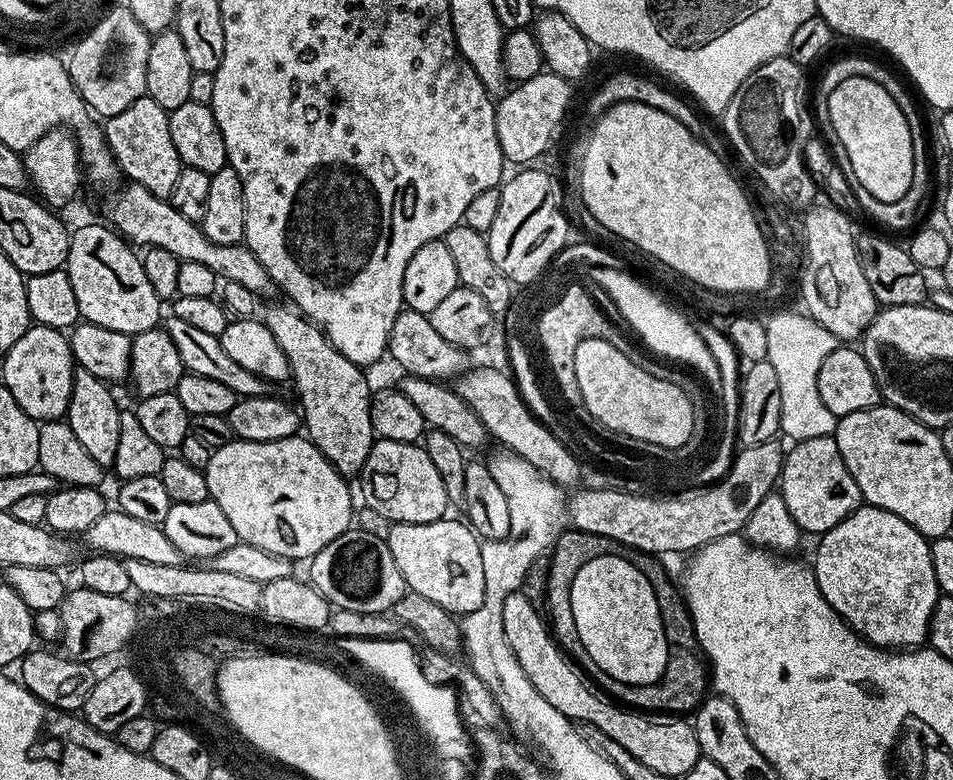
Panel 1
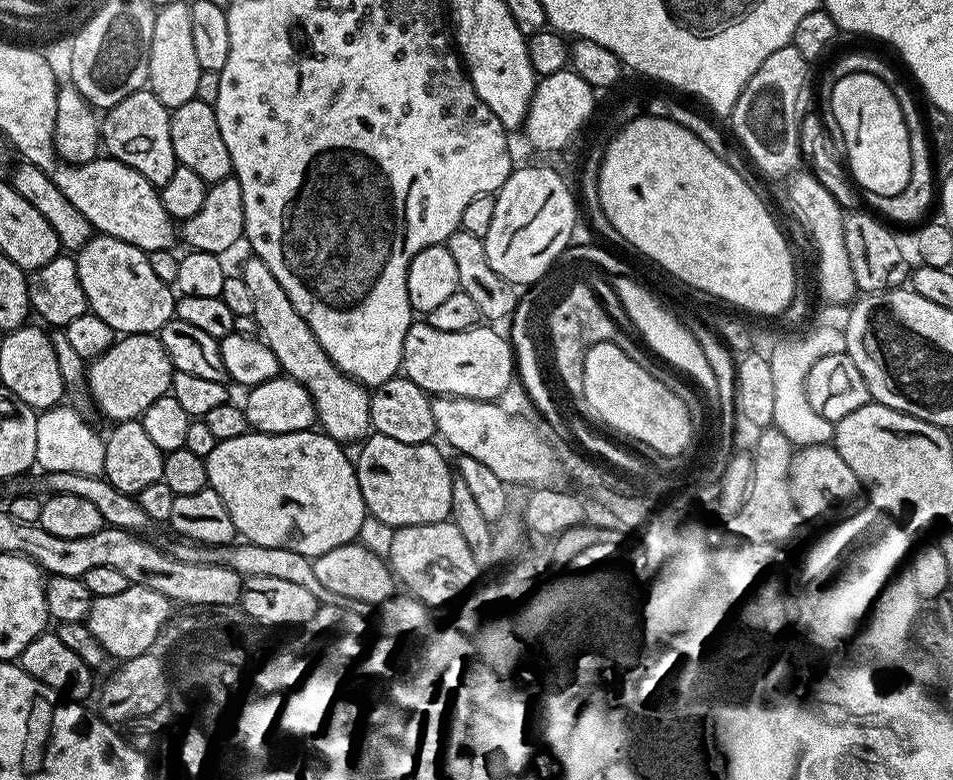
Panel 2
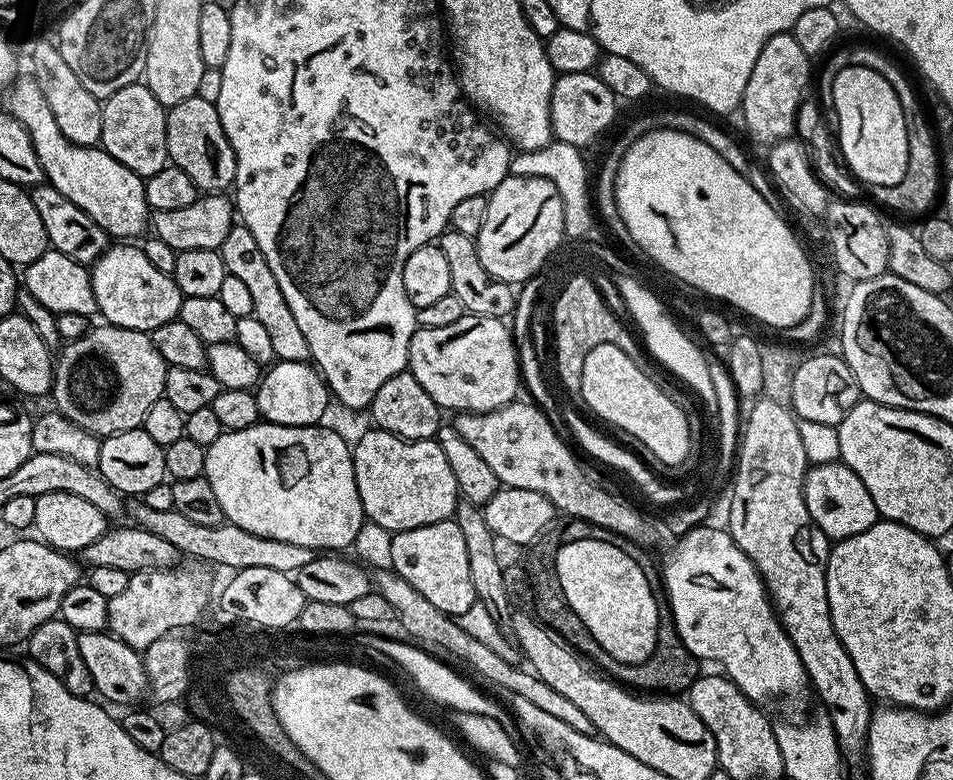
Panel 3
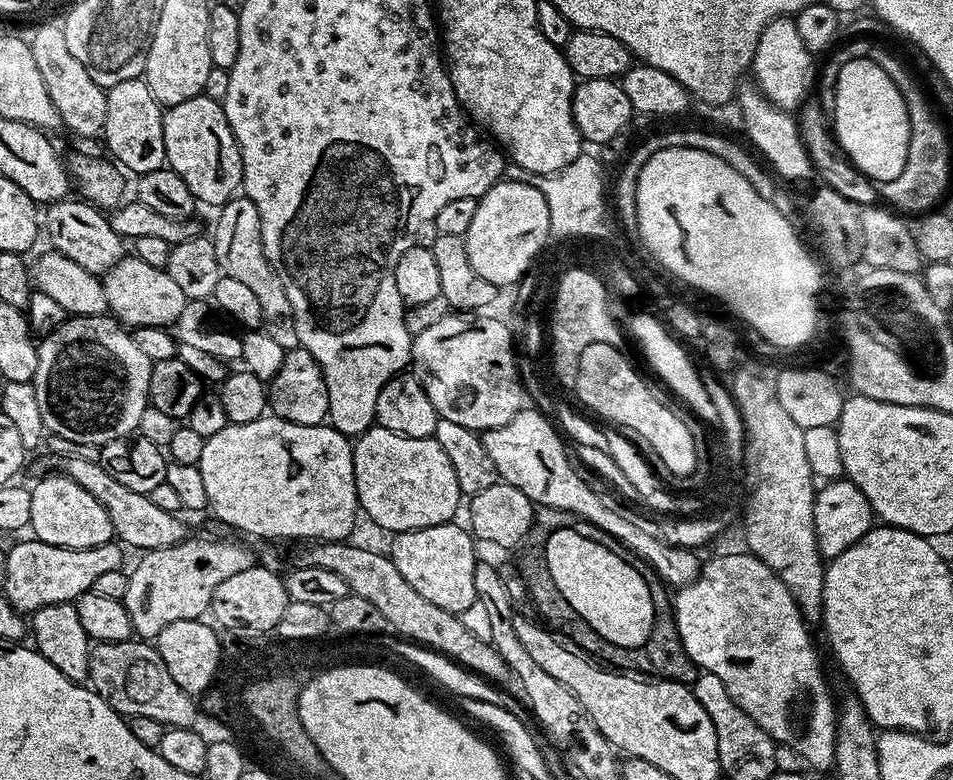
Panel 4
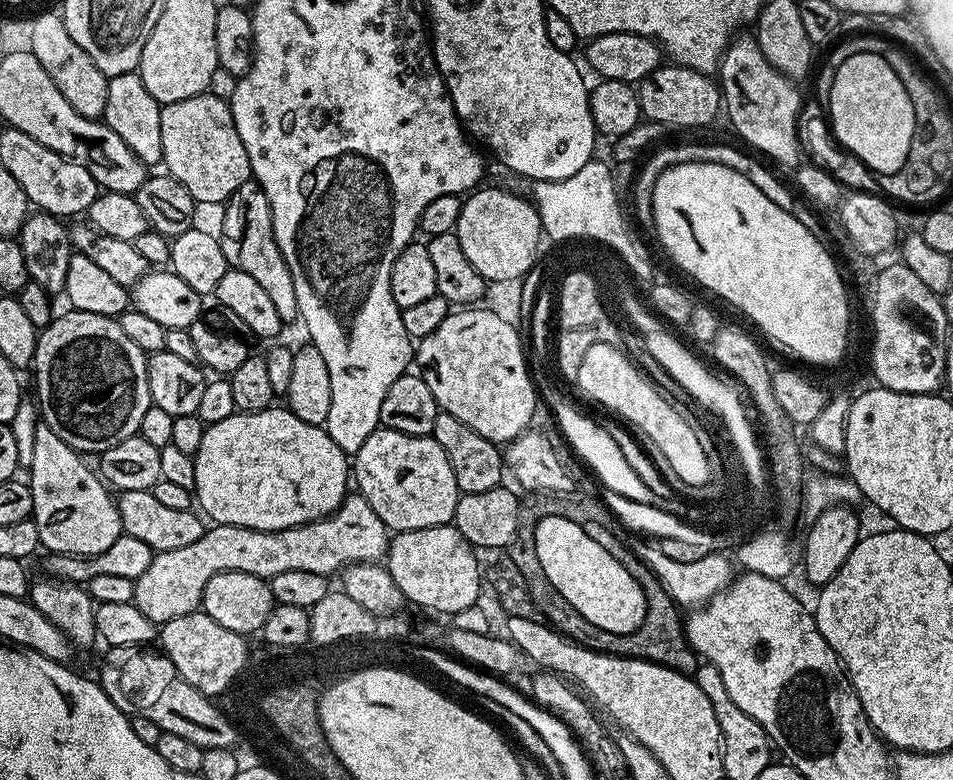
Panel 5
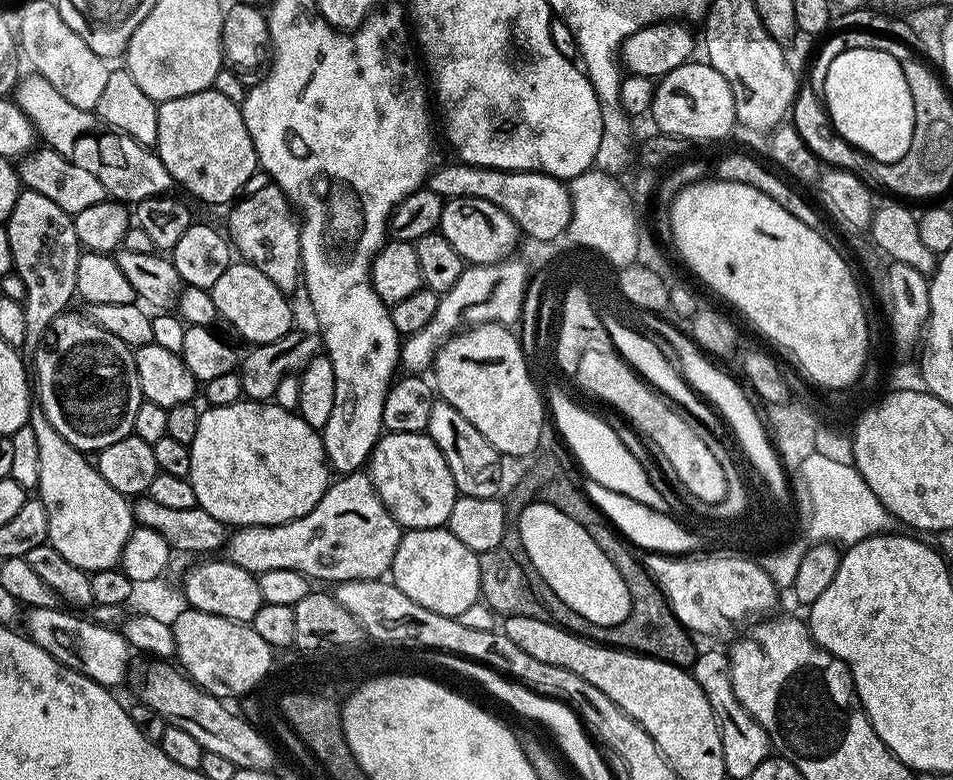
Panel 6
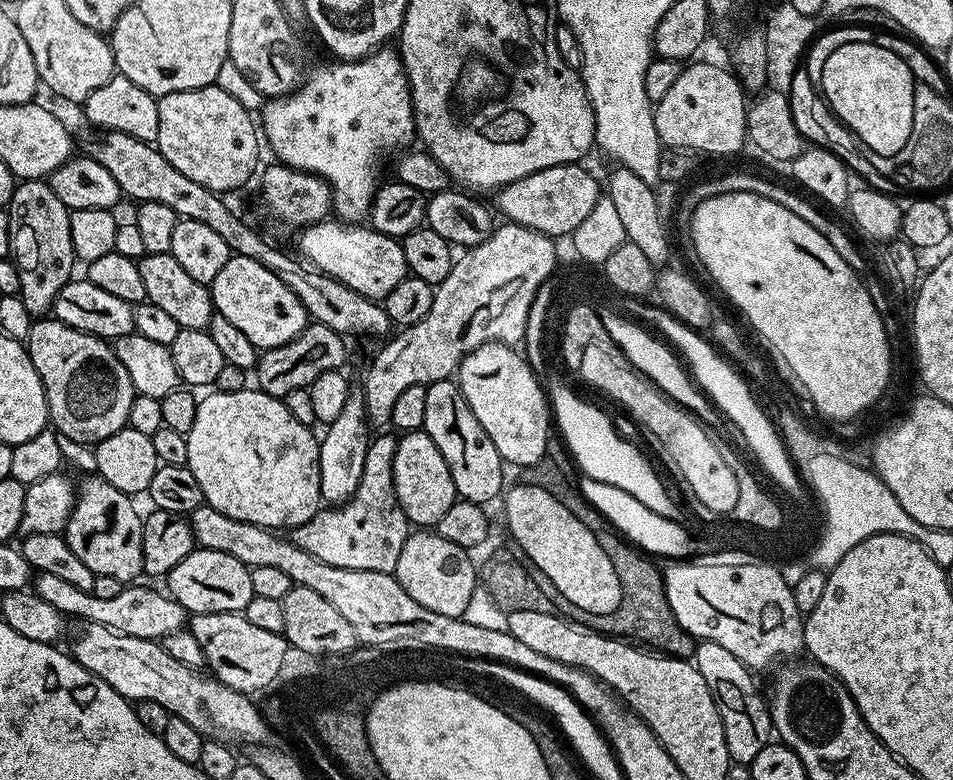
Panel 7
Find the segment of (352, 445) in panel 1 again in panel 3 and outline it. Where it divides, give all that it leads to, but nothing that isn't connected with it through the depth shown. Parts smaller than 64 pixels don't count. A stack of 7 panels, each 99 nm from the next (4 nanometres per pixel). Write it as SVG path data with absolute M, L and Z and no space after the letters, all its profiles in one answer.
M233 226L230 234L226 234L226 242L222 242L218 251L224 260L225 268L228 269L228 275L239 278L249 288L250 299L254 302L254 317L258 322L262 322L266 329L274 348L275 359L290 362L308 360L306 338L294 314L290 314L290 306L286 306L286 298L282 295L282 289L278 287L278 278L274 278L274 273L270 271L270 265L266 263L262 250L258 250L254 234L250 234L250 230L246 230L243 226Z

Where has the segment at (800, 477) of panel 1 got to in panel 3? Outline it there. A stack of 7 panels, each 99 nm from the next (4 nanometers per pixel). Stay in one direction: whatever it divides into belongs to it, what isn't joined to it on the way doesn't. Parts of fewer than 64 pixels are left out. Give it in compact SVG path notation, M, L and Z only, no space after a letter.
M842 462L811 465L804 479L804 497L810 518L814 518L829 541L857 536L878 523L878 513L874 498L870 498L870 490L866 490L866 486L862 486L862 478L858 478L858 474L854 474L854 470L850 470Z

